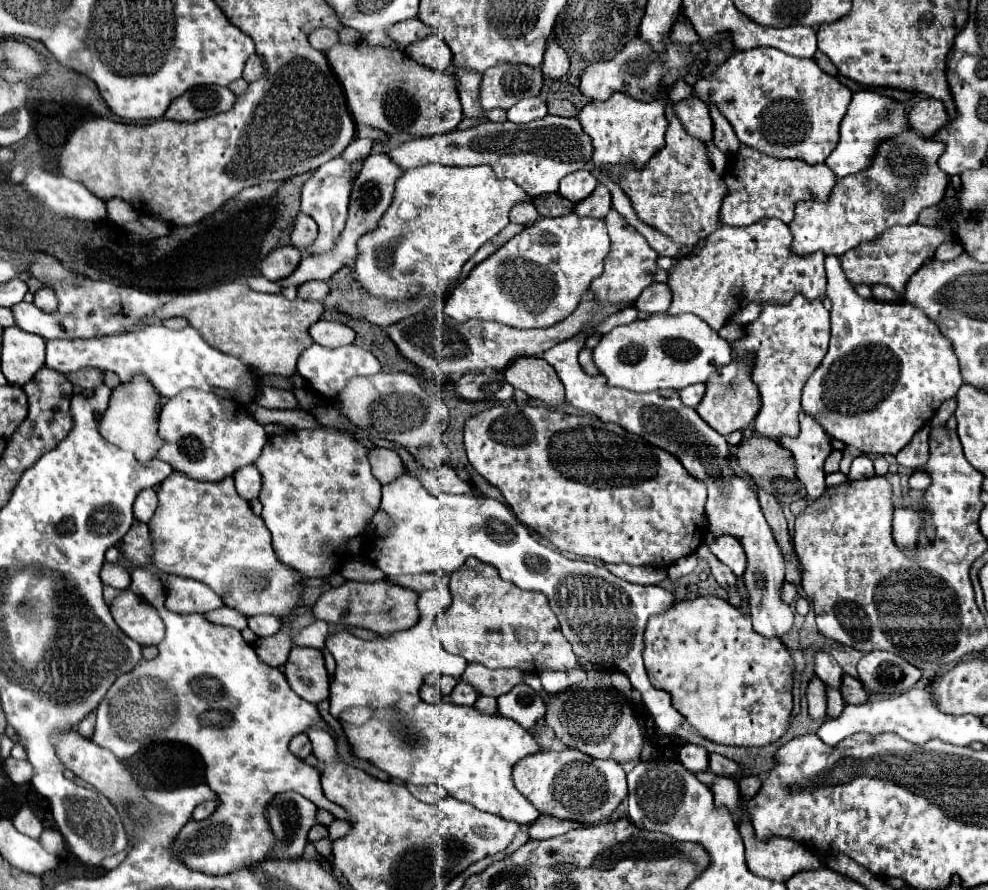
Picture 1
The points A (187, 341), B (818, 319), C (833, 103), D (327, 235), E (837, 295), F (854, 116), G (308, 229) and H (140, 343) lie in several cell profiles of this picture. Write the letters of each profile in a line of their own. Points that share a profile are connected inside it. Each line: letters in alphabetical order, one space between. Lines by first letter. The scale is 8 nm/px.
A H
B
C
D
E
F
G

